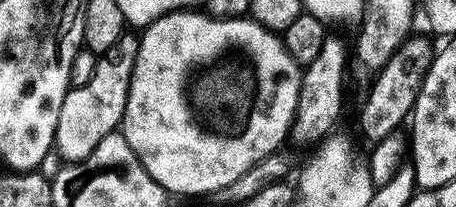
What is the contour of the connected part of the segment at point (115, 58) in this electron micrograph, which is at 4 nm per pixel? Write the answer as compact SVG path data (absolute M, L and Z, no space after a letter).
M126 32L118 40L118 44L114 44L114 48L106 48L106 52L97 57L94 76L90 76L86 84L69 89L58 112L54 143L55 153L60 153L65 163L86 160L86 156L90 156L90 152L94 152L94 148L98 148L98 144L102 144L106 136L117 133L124 121L124 109L128 103L139 47L139 37L135 33Z

